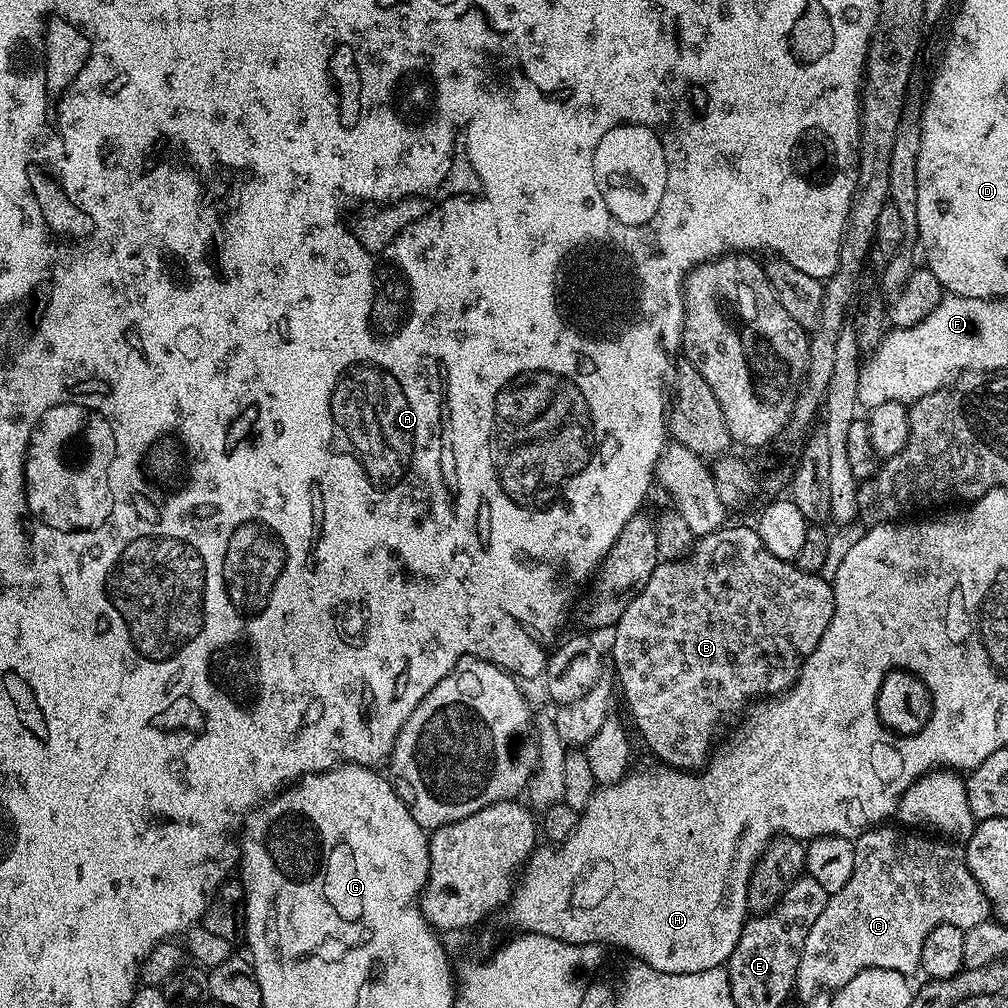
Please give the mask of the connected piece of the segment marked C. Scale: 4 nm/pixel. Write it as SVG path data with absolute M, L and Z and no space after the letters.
M892 826L869 828L855 837L854 874L850 874L850 882L846 882L842 890L829 895L825 910L815 919L802 946L795 983L795 991L801 992L801 997L846 986L854 974L862 974L862 970L871 968L915 973L920 967L922 942L926 942L926 934L930 934L934 926L953 924L967 930L989 919L988 899L974 874L970 874L965 849L959 843L888 827Z

